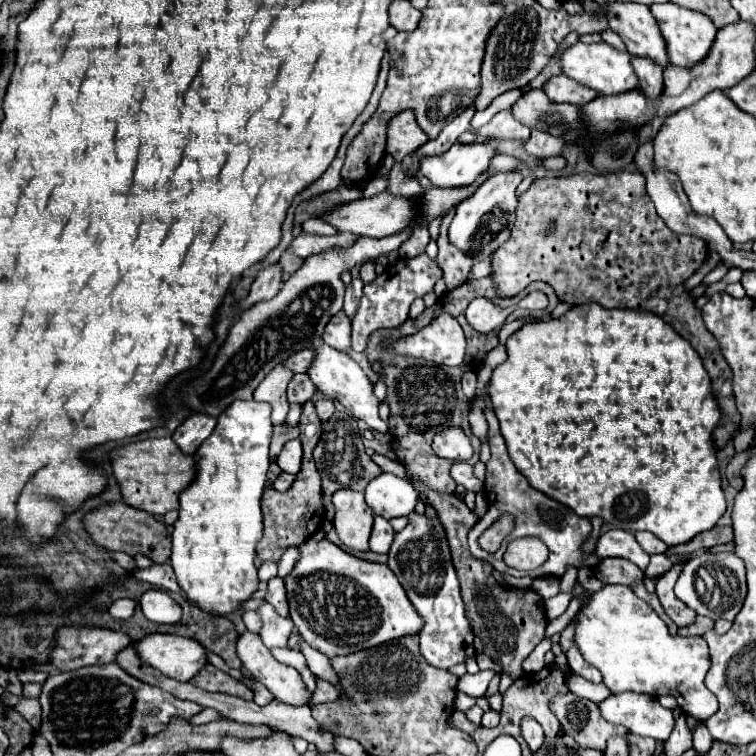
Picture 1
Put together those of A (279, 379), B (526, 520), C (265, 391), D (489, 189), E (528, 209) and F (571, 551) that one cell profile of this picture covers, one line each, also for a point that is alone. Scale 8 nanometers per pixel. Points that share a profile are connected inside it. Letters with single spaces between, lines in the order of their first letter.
A C
B F
D
E

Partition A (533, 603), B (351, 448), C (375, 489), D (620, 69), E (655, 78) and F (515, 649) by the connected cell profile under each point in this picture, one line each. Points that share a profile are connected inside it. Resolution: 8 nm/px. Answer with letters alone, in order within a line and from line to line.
A F
B
C
D
E

